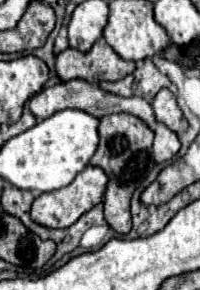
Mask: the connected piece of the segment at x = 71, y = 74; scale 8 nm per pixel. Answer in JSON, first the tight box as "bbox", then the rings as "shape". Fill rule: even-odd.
{"bbox":[56,38,134,84],"shape":[[[100,38],[90,52],[82,54],[74,48],[68,48],[56,56],[56,74],[62,82],[82,78],[90,84],[98,84],[102,80],[116,82],[126,74],[134,72],[134,62],[122,60],[104,38]]]}

